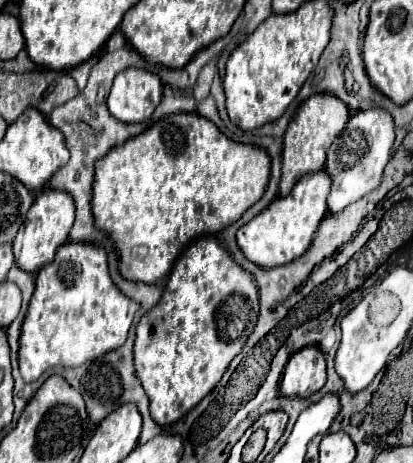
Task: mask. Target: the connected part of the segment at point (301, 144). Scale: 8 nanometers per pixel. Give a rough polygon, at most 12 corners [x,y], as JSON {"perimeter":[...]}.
{"perimeter":[[332,94],[302,102],[284,136],[280,196],[324,168],[346,128]]}

